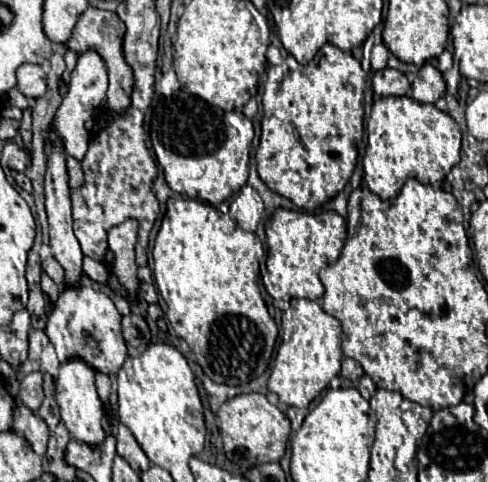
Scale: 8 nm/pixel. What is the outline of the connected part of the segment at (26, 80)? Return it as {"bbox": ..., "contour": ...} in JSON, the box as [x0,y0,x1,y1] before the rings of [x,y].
{"bbox":[17,63,47,99],"contour":[[[25,63],[17,69],[17,87],[21,89],[21,93],[25,97],[37,99],[45,95],[47,89],[47,75],[43,71],[41,65],[33,65],[33,63]]]}

